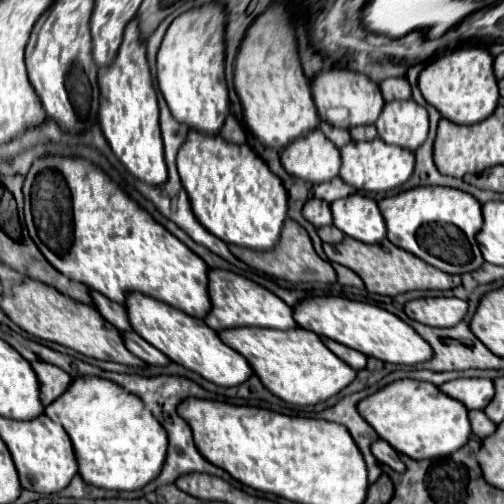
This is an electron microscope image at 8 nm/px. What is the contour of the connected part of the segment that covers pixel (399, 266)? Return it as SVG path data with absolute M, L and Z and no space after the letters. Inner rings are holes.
M344 238L344 242L340 244L324 244L322 246L328 260L342 264L346 268L350 268L352 272L356 272L364 284L368 292L374 294L384 294L384 296L396 296L402 292L410 292L410 290L450 290L454 288L454 280L450 274L432 268L430 264L422 262L420 258L412 256L410 252L404 252L400 248L396 248L394 244L390 244L388 240L384 244L364 244L364 242L356 242L354 238Z

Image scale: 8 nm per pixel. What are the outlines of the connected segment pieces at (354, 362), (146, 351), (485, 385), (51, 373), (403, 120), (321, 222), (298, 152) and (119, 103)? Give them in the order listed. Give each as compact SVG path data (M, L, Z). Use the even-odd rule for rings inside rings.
M328 340L328 342L324 342L340 360L344 360L348 366L352 366L354 370L364 370L366 368L366 356L364 354L360 354L358 350L352 350L352 348L348 348L348 346L342 346L342 344L338 344L338 342L332 342L332 340Z
M136 332L122 334L122 336L124 336L126 348L132 354L136 354L140 360L144 360L146 364L150 364L150 366L166 366L166 364L170 364L170 360L160 350L156 350L152 344L148 344L144 338L140 338Z
M458 378L442 384L440 390L466 404L468 410L484 410L494 396L494 382L488 378Z
M34 362L32 368L40 382L40 398L42 398L44 406L50 406L54 400L58 400L72 384L70 374L66 374L58 366L52 366L46 362Z
M414 100L386 102L380 118L376 120L378 136L386 144L418 150L428 136L428 112Z
M312 198L312 200L308 200L304 204L302 212L304 212L304 218L316 228L332 224L332 212L330 212L330 204L328 202L320 202L318 198Z
M320 130L308 134L308 138L300 138L300 142L296 142L292 150L284 150L280 158L288 174L310 184L330 182L338 176L342 166L340 150Z
M136 20L126 26L120 54L116 56L116 66L112 70L98 70L100 86L100 126L114 152L114 156L124 164L124 168L148 186L162 186L168 180L164 146L158 124L158 102L152 88L152 78L146 62L146 46L140 42Z

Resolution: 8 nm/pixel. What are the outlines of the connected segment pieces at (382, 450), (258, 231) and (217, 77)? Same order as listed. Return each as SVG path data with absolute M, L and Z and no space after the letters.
M386 440L374 442L374 444L372 444L372 454L374 454L382 464L390 466L390 468L396 470L396 472L404 472L404 470L406 470L406 466L404 466L404 462L400 460L398 452L396 452Z
M190 134L178 154L178 174L190 196L198 222L226 244L250 250L272 250L288 214L288 194L248 144L236 146L222 138Z
M220 4L194 8L176 18L158 52L158 88L172 116L200 134L220 134L228 106L228 86L224 78L224 26L226 12Z

